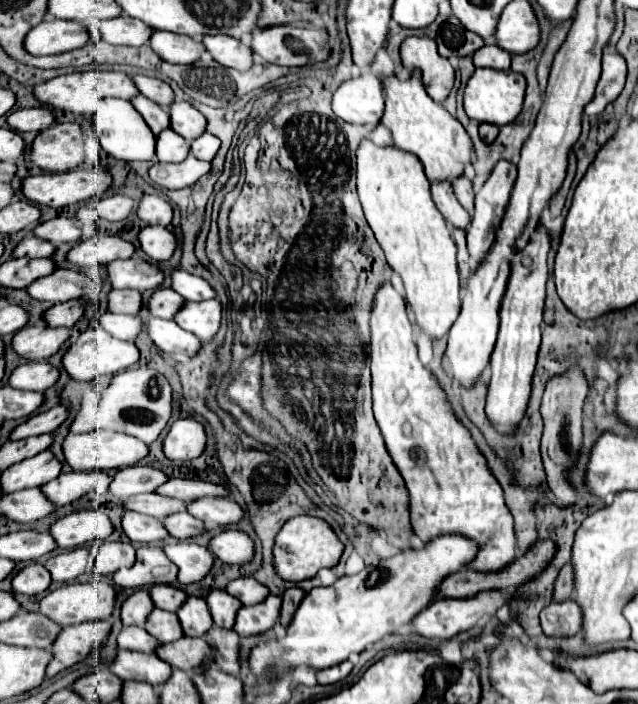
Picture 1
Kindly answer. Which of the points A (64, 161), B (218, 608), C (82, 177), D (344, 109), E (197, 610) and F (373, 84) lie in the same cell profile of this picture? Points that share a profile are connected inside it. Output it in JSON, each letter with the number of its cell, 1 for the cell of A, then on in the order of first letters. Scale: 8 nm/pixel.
{"A":1,"B":2,"C":3,"D":4,"E":5,"F":4}

